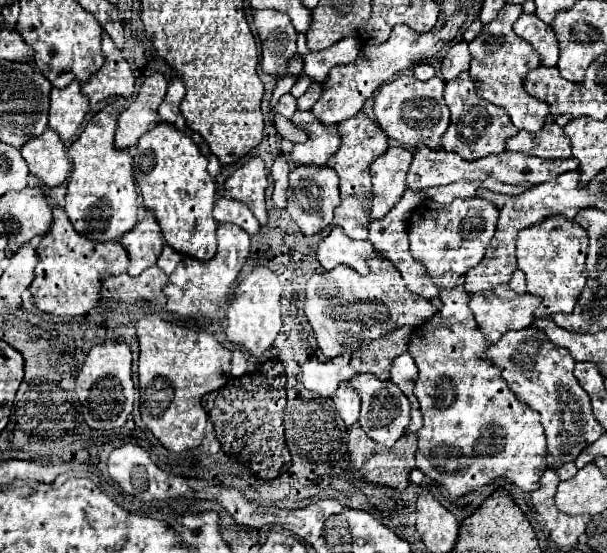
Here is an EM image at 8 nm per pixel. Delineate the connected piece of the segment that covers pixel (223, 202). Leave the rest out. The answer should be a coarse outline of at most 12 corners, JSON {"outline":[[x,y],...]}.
{"outline":[[230,197],[216,201],[216,223],[234,223],[248,235],[260,231],[244,203]]}

